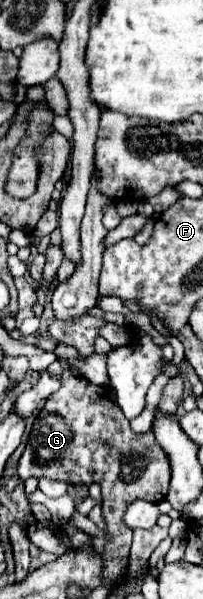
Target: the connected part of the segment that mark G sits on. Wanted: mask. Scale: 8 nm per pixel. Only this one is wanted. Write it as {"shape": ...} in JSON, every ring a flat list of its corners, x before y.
{"shape":[[64,360,62,364,62,386,46,400,42,412,34,420,30,440,18,464,18,476,22,480,30,476,44,476,52,480,66,480,68,484,98,482,102,486,102,512,106,518,108,538,95,537,92,543,104,560,102,576,106,576,106,580,118,580,118,576,126,570,132,544,132,530,124,524,122,516,128,504,138,498,154,504,166,498,170,464,162,448,158,448,152,430,146,434,132,432,130,422,122,416,110,386,96,386,86,378,72,376,68,364]]}

